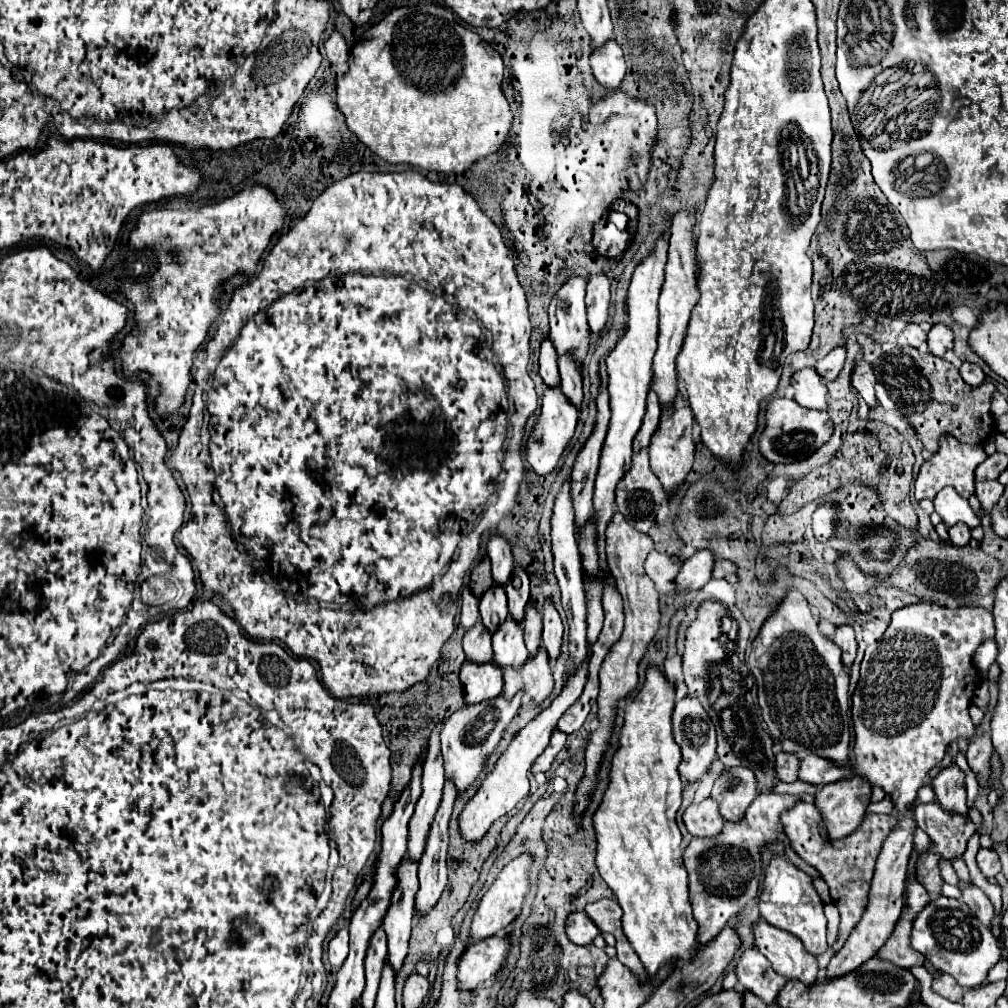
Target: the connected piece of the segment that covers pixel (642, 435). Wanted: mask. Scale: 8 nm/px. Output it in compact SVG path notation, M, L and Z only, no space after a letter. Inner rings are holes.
M648 390L648 400L646 400L646 414L644 414L644 420L642 420L642 426L634 438L634 450L638 452L640 448L646 448L652 434L654 434L654 428L658 428L658 420L660 420L660 402L658 402L658 396L654 396L652 390Z

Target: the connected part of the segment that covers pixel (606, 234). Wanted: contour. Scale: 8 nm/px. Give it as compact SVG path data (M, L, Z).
M600 218L594 224L594 246L602 256L620 258L622 252L628 248L632 234L628 230L618 230L610 220Z

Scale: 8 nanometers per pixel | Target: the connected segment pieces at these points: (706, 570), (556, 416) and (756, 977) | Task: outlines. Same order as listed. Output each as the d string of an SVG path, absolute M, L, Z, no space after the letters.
M700 550L694 556L690 556L682 566L674 580L678 592L690 592L700 590L710 578L714 568L714 554L710 550Z
M546 386L540 414L536 416L534 422L528 424L530 428L528 428L528 440L526 440L526 460L530 462L530 466L536 474L546 476L548 472L552 472L558 466L560 456L566 450L566 444L574 436L578 414L580 414L578 408L570 406L570 402L566 402L566 396L562 394L560 386L554 386L554 388Z
M756 948L744 950L736 964L736 976L738 982L758 998L762 998L766 1004L774 1004L778 992L786 986L788 978L774 972L766 956L762 956Z

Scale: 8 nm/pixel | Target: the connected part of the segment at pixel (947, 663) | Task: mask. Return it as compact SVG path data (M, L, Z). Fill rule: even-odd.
M922 602L896 610L880 642L874 648L866 650L860 666L860 682L852 696L856 766L846 770L836 764L830 764L816 754L806 754L800 758L798 780L822 788L830 782L860 774L866 776L870 784L880 786L892 796L898 814L914 808L918 788L924 786L924 778L928 776L930 768L944 758L948 744L958 738L974 736L974 724L968 714L968 704L972 702L974 692L980 686L980 674L972 662L972 656L986 638L994 638L994 616L990 610L984 608L962 606L950 610L938 604Z

